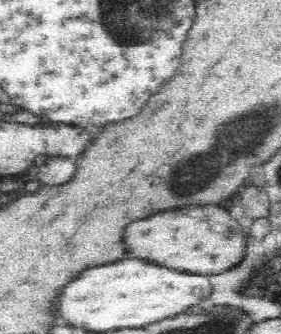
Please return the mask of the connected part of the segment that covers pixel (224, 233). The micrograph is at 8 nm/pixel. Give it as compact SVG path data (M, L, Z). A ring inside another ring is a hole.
M191 205L129 223L123 233L123 243L131 257L149 263L183 273L219 275L244 259L245 235L247 233L241 231L239 223L233 221L227 211L215 205Z

